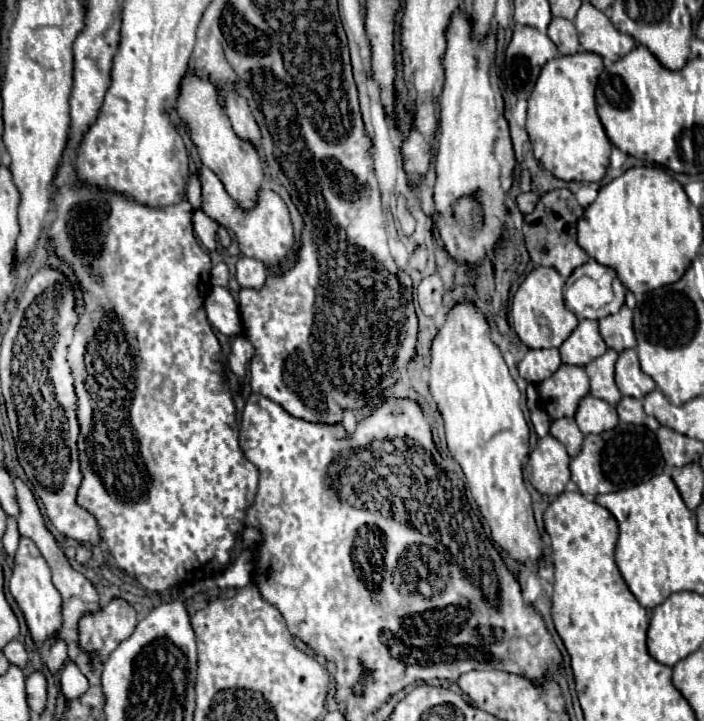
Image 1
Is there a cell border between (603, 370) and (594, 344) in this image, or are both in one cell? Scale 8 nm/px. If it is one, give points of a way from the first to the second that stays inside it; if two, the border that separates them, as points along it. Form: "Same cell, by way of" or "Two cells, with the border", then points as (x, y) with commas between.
Two cells, with the border (584, 367), (588, 363), (594, 361), (594, 359), (602, 357), (602, 355), (604, 355), (604, 353), (606, 353), (606, 351), (609, 348)

